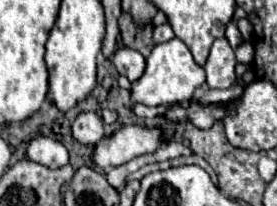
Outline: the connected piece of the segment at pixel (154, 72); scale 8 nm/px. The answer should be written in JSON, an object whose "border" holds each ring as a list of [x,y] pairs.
{"border":[[[171,39],[165,43],[159,43],[153,47],[151,55],[147,57],[147,69],[139,81],[133,83],[131,97],[137,103],[143,105],[163,105],[163,103],[175,103],[175,101],[187,101],[199,89],[205,85],[205,69],[199,65],[187,45],[181,39]]]}

